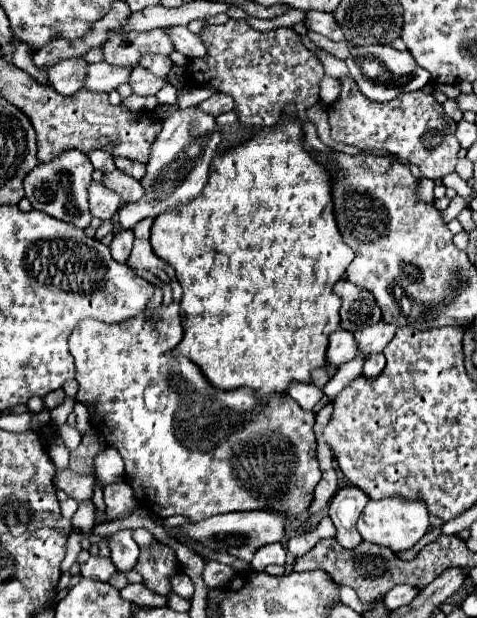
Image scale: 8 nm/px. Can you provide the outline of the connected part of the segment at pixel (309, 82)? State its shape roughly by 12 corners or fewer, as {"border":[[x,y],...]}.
{"border":[[207,26],[197,84],[269,128],[319,102],[325,76],[293,28]]}

